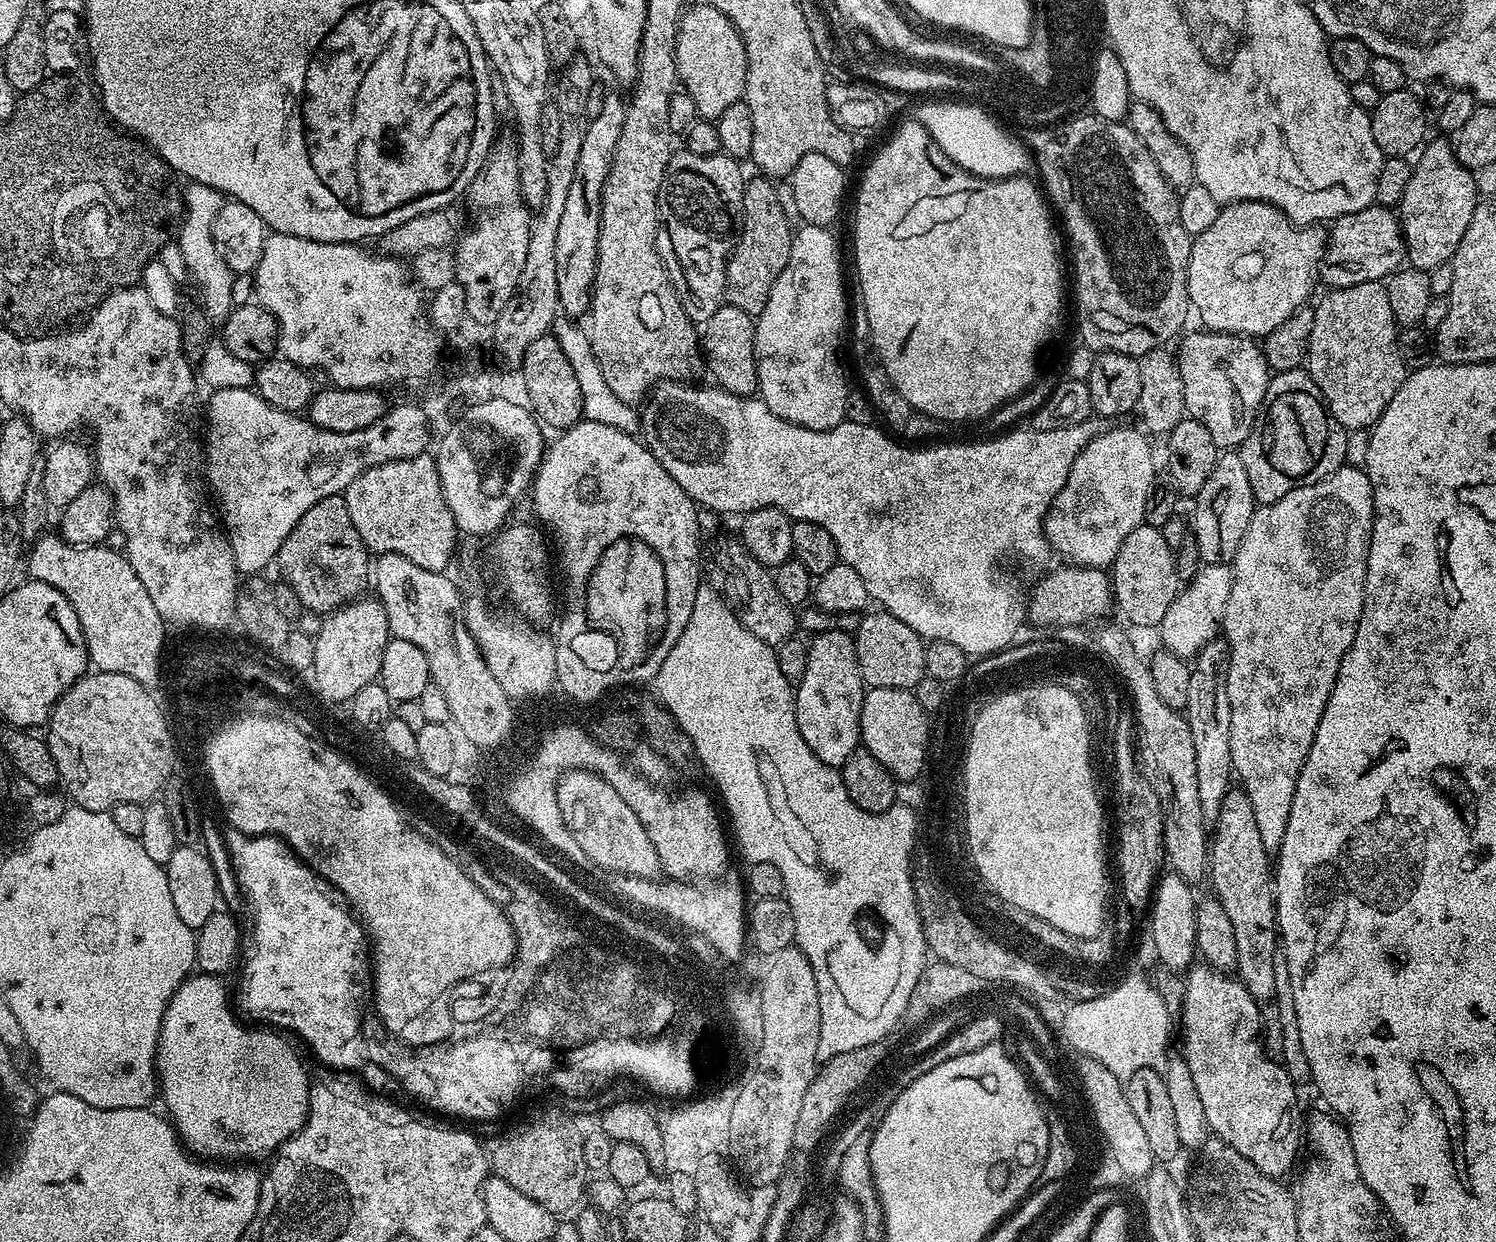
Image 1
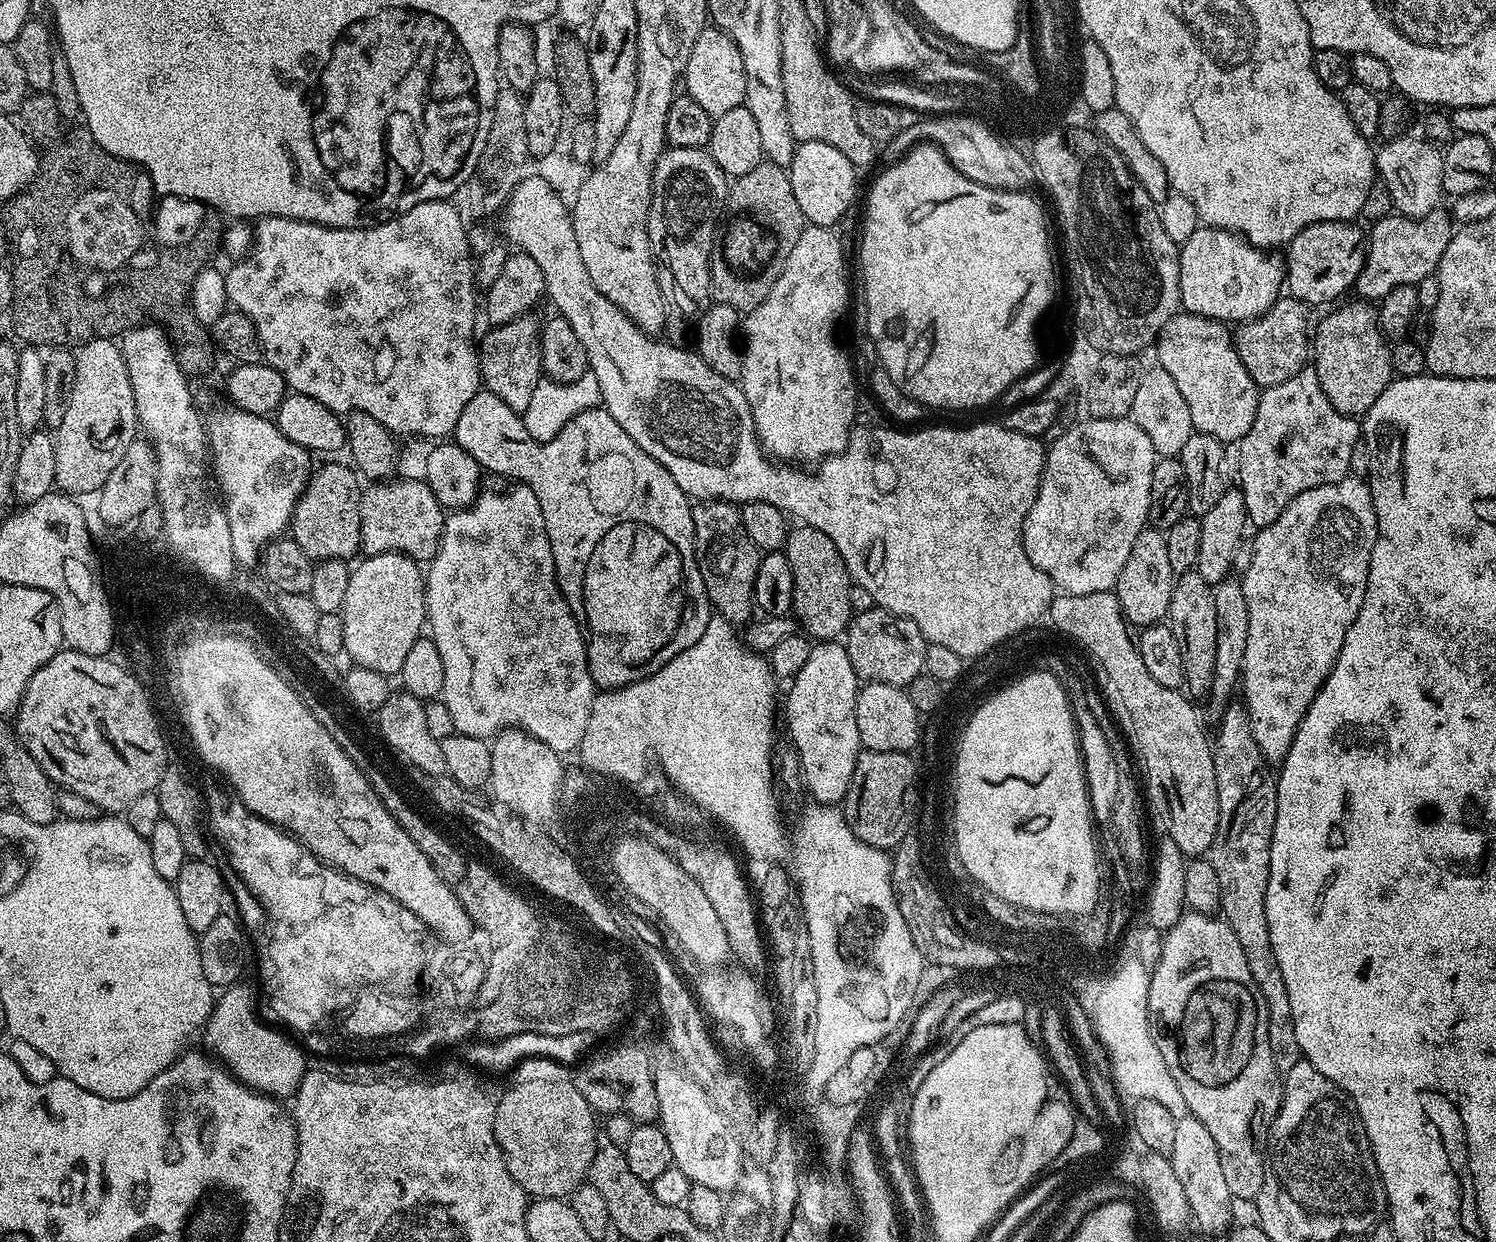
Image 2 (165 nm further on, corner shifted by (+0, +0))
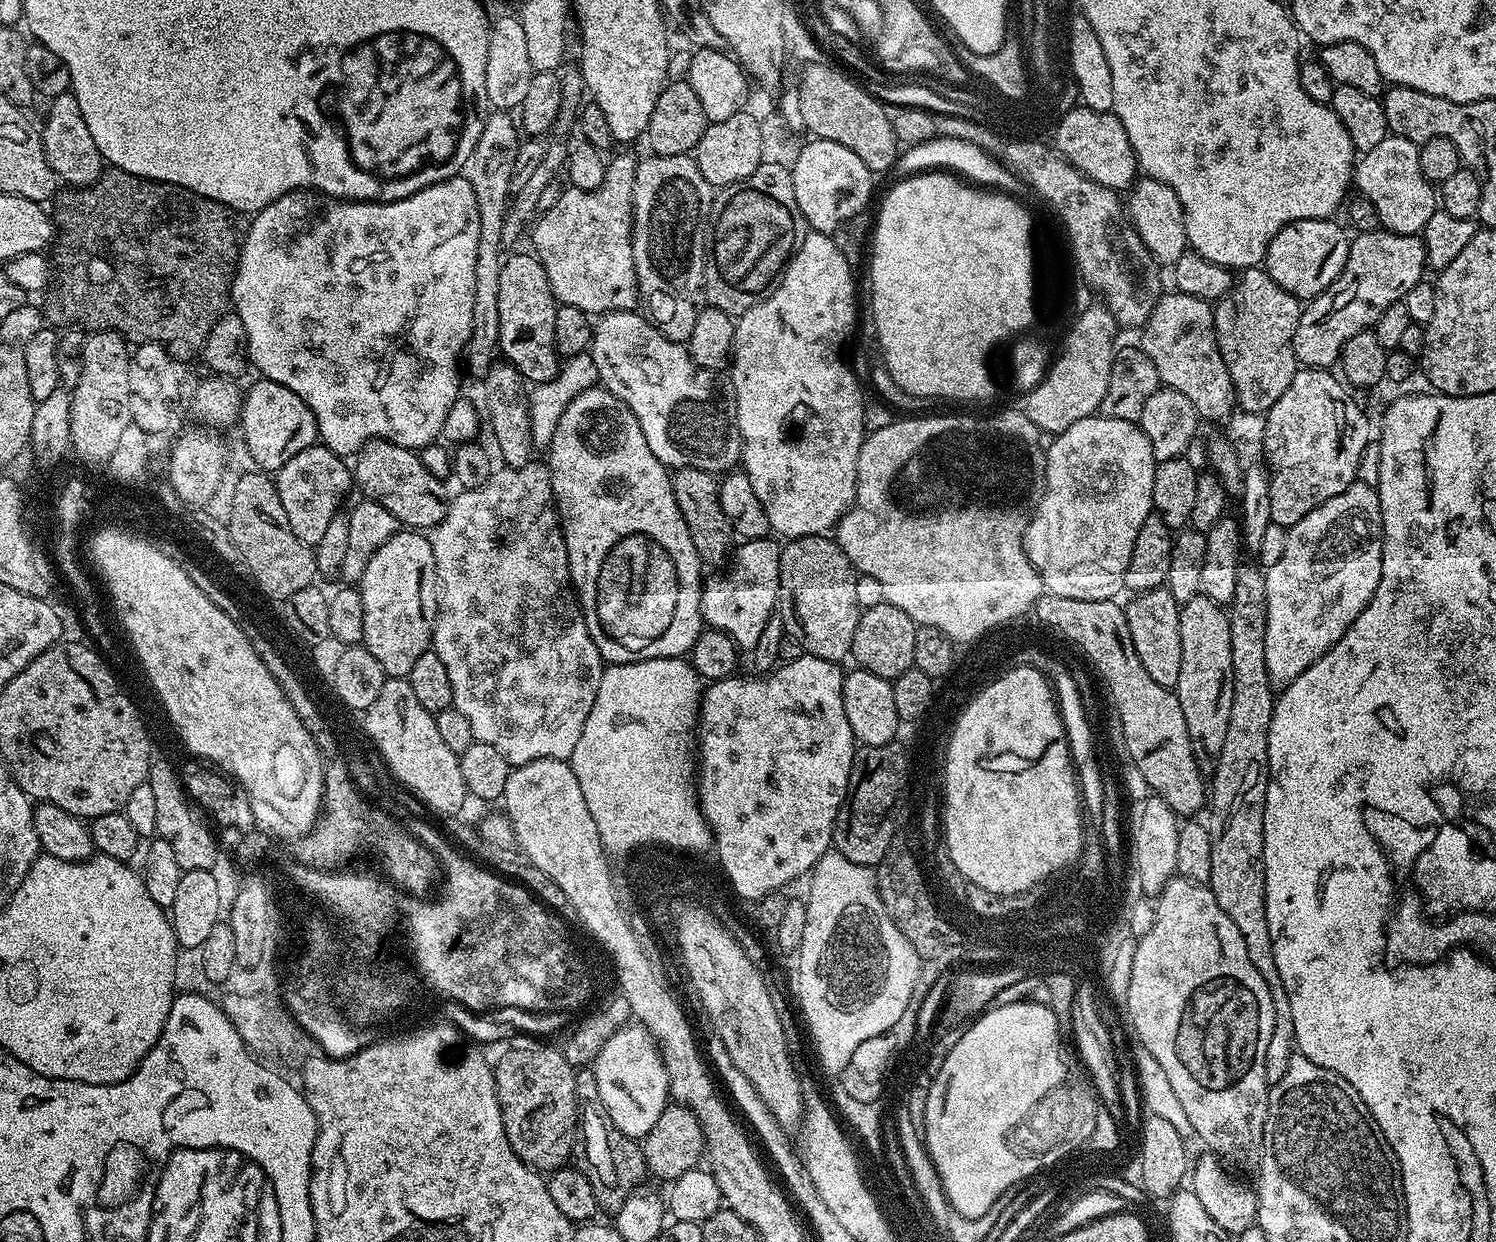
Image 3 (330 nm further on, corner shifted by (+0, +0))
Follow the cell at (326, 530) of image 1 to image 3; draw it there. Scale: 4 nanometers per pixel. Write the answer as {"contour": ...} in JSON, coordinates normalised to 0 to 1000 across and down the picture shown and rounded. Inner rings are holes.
{"contour":[[[212,356],[207,358],[202,366],[197,366],[194,372],[191,372],[184,381],[186,401],[189,401],[189,411],[191,411],[191,417],[194,420],[194,427],[202,437],[211,440],[217,431],[220,421],[225,412],[228,411],[230,399],[236,395],[236,378],[227,367],[224,367],[220,361]]]}

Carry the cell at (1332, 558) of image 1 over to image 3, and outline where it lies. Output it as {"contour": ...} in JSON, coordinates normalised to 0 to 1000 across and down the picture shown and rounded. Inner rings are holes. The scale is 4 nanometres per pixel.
{"contour":[[[908,388],[897,395],[897,398],[889,401],[889,404],[884,404],[884,407],[876,411],[876,414],[873,414],[873,417],[870,417],[864,425],[860,426],[857,448],[854,449],[854,452],[848,456],[845,461],[845,468],[846,469],[846,543],[854,555],[857,556],[860,551],[865,549],[865,546],[868,546],[868,543],[872,541],[878,533],[881,533],[881,530],[884,530],[884,527],[888,525],[896,516],[897,510],[900,510],[900,507],[904,503],[905,498],[908,498],[908,494],[910,494],[910,491],[916,485],[916,481],[918,481],[918,475],[921,475],[921,465],[924,465],[924,432],[925,424],[922,416],[921,398],[919,393]]]}

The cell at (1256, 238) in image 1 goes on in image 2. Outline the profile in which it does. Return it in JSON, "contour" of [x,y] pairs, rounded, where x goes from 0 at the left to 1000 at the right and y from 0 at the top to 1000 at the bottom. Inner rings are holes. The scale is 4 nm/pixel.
{"contour":[[[803,182],[789,197],[789,247],[799,254],[816,259],[824,258],[824,262],[828,262],[849,250],[859,229],[859,207],[840,200],[825,187]]]}

